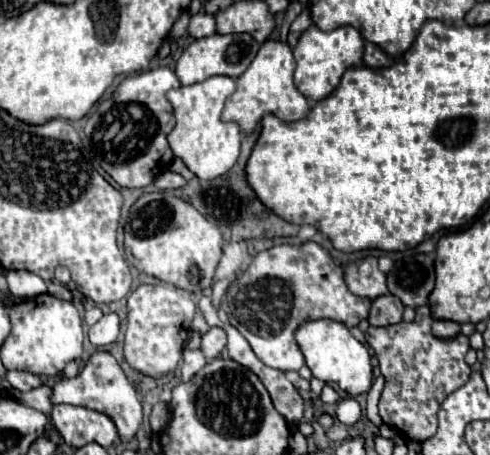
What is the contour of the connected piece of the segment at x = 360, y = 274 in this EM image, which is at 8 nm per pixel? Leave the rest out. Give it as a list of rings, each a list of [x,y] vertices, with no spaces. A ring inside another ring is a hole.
[[[365,257],[345,267],[345,283],[353,295],[377,299],[387,293],[385,273],[377,267],[375,257]]]

